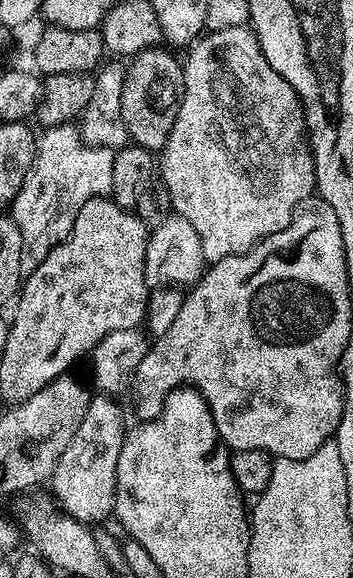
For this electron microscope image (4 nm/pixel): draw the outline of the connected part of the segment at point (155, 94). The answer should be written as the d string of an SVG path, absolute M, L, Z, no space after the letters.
M151 48L141 50L139 54L125 63L122 79L124 80L124 92L120 96L120 112L124 120L124 128L130 133L130 142L140 145L151 152L161 151L162 145L168 140L172 132L172 124L176 120L178 105L182 99L182 68L183 63L178 62L169 54L169 49Z

